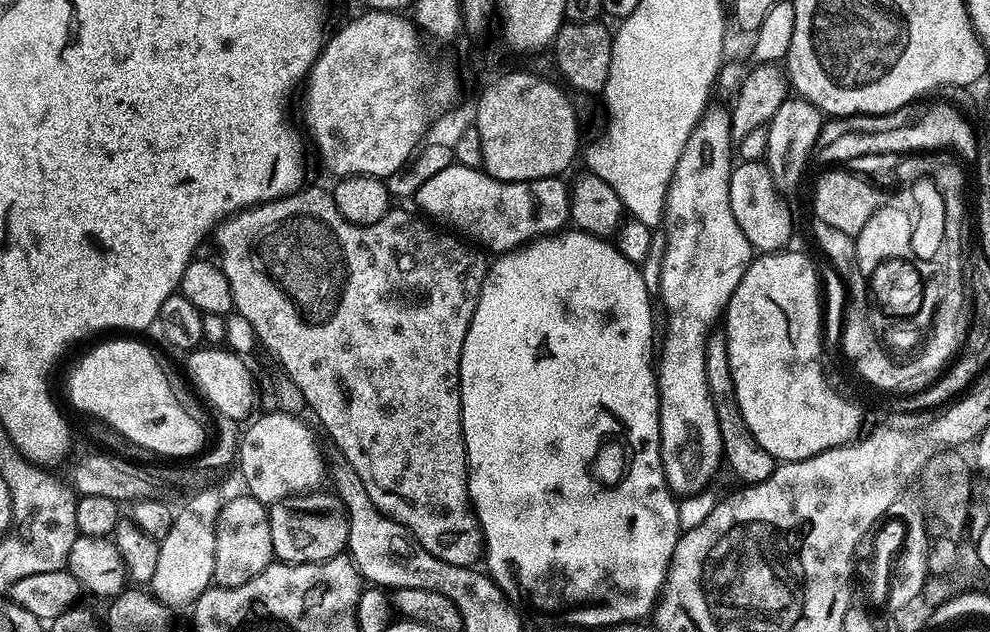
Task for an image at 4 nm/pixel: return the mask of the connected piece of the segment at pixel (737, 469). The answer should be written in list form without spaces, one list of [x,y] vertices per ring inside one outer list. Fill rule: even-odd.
[[[720,330],[710,333],[706,342],[706,386],[714,402],[714,414],[718,418],[718,434],[722,434],[725,463],[729,464],[733,474],[739,476],[742,479],[740,481],[747,485],[765,481],[773,472],[776,460],[760,445],[758,438],[754,438],[750,426],[746,426],[746,418],[742,418],[742,410],[738,406],[734,390],[734,378],[730,374],[728,340]]]

